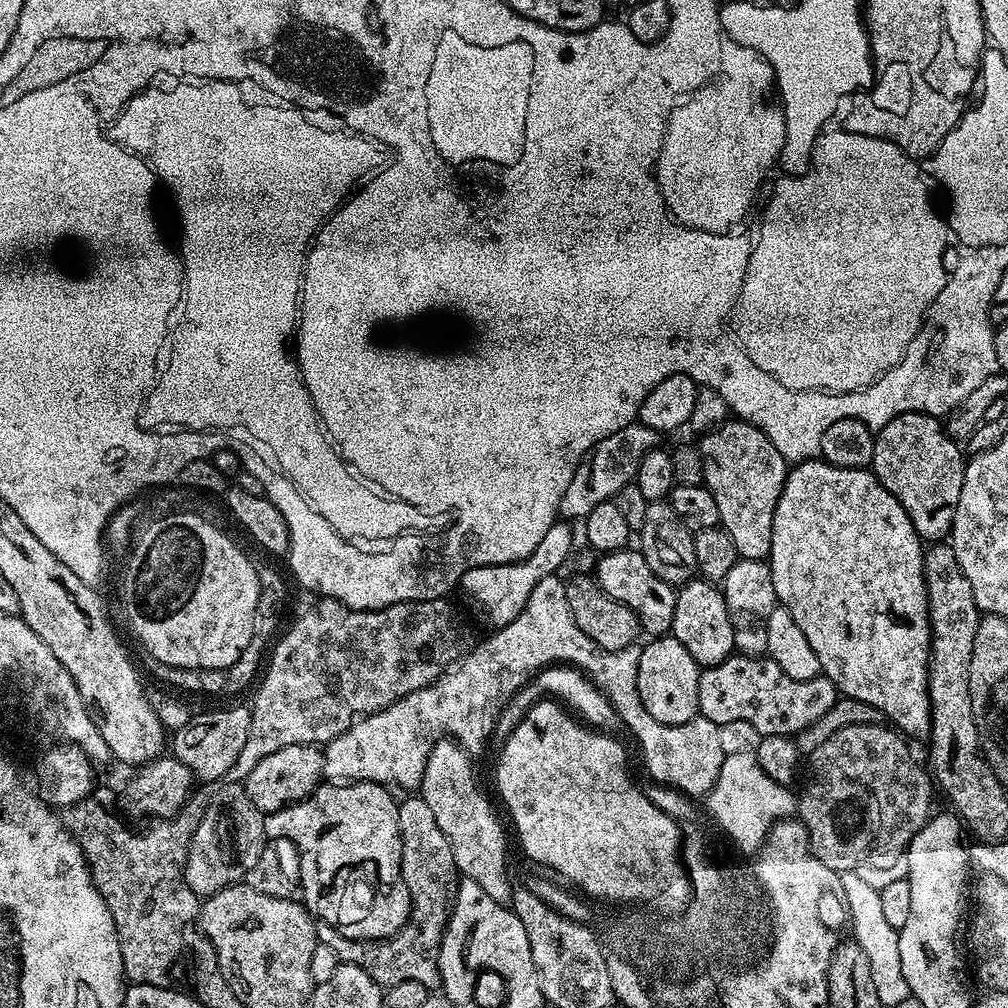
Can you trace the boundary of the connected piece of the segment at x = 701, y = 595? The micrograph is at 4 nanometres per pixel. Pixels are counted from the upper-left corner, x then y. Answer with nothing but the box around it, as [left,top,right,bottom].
[671,578,734,666]

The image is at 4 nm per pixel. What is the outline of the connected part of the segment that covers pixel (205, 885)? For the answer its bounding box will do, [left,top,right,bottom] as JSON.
[184,782,266,898]

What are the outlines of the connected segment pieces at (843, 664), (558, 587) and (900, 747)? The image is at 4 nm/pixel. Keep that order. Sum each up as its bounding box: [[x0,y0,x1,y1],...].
[[770,458,932,737],[322,574,725,798],[798,722,934,872]]

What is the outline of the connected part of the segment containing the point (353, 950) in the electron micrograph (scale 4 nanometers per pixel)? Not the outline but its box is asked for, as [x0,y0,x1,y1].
[316,794,458,990]

